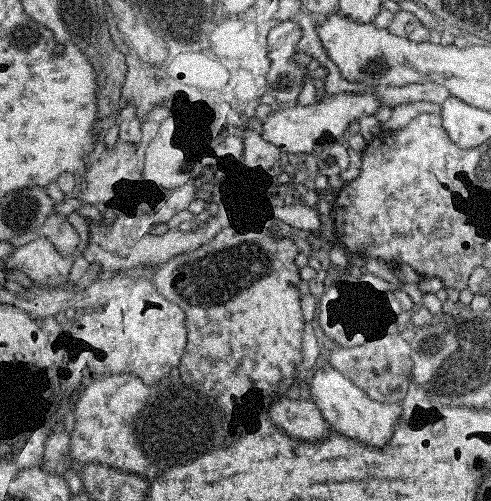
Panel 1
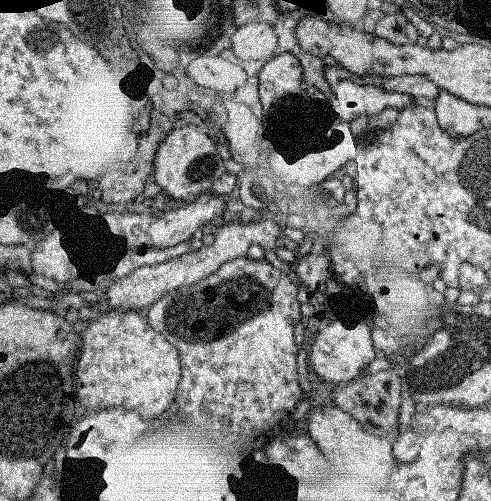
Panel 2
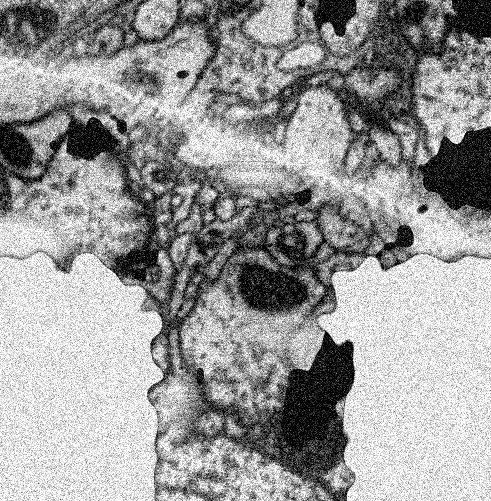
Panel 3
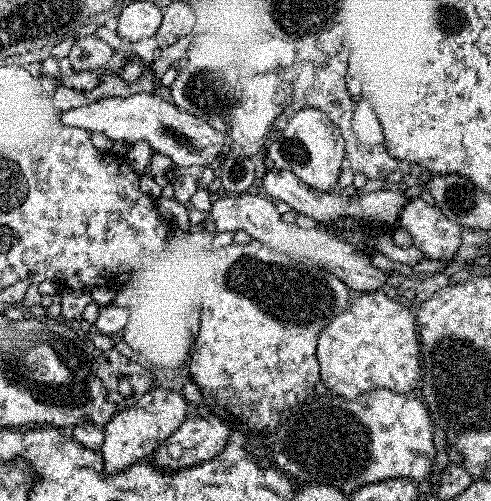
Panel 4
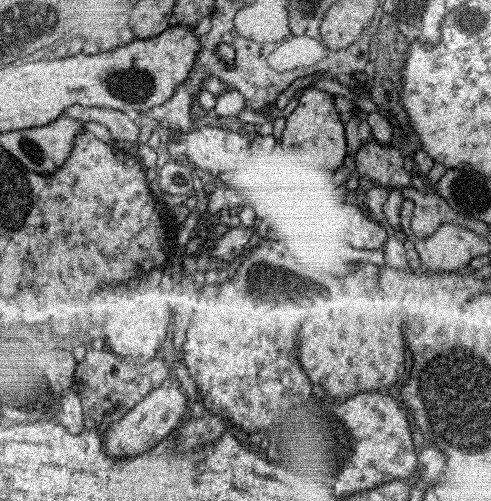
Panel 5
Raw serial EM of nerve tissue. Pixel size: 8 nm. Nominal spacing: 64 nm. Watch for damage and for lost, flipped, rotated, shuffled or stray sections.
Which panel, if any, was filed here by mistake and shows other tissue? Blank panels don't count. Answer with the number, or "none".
none

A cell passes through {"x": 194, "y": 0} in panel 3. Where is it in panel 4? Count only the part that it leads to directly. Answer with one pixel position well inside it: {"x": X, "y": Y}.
{"x": 178, "y": 21}

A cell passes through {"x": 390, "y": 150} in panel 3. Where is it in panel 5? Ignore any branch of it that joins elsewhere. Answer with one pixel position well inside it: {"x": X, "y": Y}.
{"x": 382, "y": 132}

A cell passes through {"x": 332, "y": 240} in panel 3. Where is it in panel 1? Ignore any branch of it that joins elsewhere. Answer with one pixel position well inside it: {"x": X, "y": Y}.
{"x": 131, "y": 236}

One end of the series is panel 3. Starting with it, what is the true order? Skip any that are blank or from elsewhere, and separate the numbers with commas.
3, 5, 1, 2, 4

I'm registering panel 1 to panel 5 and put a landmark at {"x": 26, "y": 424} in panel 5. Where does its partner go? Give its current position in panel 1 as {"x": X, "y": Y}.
{"x": 464, "y": 408}

